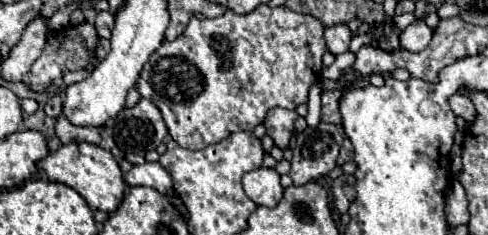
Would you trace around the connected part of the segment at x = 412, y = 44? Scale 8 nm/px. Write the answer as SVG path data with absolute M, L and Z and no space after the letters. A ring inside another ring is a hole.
M425 17L413 21L405 31L401 31L401 45L407 51L423 51L433 37L433 29L425 25Z

